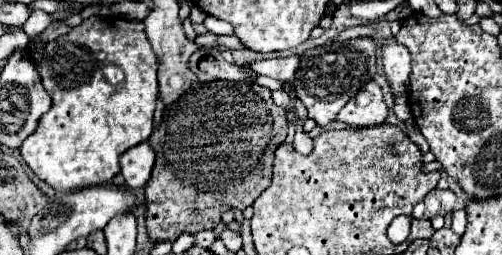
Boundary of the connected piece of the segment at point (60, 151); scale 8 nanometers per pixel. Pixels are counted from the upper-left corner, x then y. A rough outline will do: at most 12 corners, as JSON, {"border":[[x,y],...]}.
{"border":[[144,21],[48,41],[24,139],[56,191],[110,181],[158,99]]}

